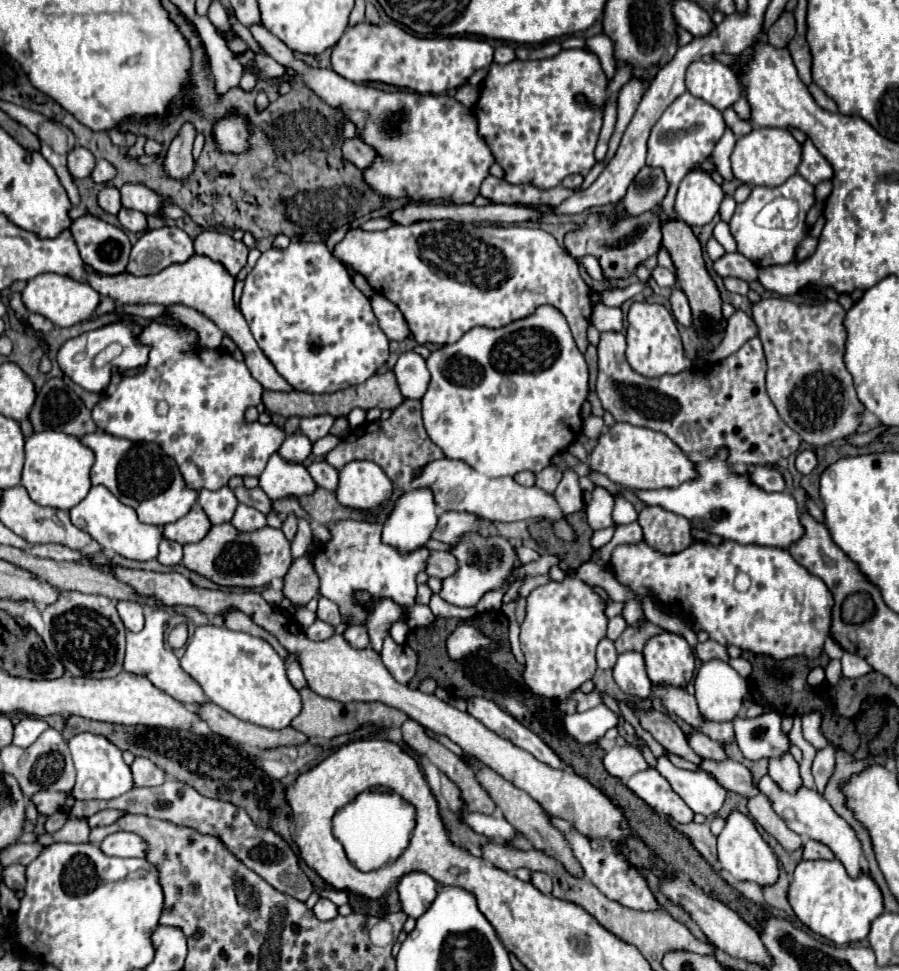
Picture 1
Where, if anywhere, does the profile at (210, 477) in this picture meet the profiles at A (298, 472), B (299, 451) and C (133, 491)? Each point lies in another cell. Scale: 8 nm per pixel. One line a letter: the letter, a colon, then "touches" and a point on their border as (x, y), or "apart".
A: touches (267, 462)
B: touches (281, 444)
C: touches (163, 451)

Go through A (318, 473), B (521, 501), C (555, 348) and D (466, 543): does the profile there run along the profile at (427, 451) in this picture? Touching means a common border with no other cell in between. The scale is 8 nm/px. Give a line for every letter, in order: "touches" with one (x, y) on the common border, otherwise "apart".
A: touches (331, 465)
B: touches (422, 467)
C: touches (427, 432)
D: apart

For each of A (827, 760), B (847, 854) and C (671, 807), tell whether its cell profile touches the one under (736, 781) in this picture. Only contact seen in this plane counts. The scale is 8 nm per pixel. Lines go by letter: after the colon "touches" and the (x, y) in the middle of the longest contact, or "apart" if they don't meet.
A: apart
B: touches (757, 788)
C: apart

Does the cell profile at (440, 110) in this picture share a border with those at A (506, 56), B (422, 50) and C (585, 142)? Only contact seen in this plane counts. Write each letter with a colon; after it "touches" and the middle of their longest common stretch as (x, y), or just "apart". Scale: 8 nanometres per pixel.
A: apart
B: touches (423, 93)
C: touches (481, 136)

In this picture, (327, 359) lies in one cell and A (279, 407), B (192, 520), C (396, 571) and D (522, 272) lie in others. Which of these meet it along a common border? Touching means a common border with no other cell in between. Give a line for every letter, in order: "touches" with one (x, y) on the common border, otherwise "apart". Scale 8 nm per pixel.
A: touches (336, 391)
B: apart
C: apart
D: touches (338, 259)

